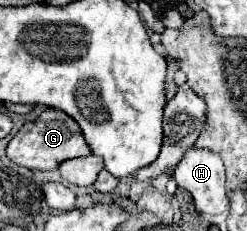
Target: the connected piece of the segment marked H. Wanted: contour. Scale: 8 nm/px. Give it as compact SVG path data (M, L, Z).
M189 149L175 171L179 187L187 189L195 201L195 209L203 215L221 215L229 209L225 193L225 169L219 155L205 149Z

